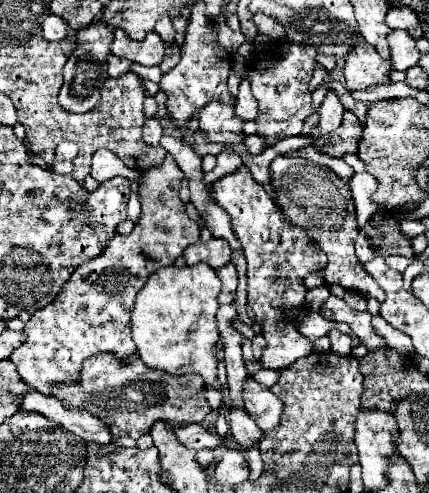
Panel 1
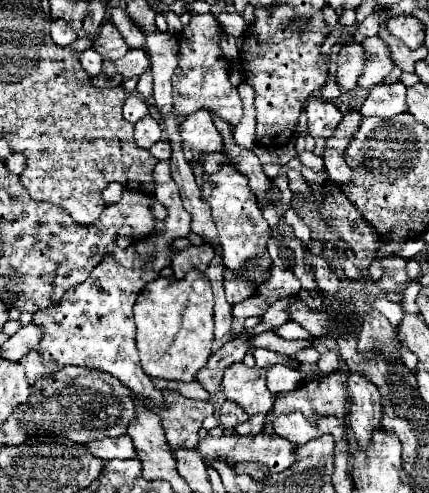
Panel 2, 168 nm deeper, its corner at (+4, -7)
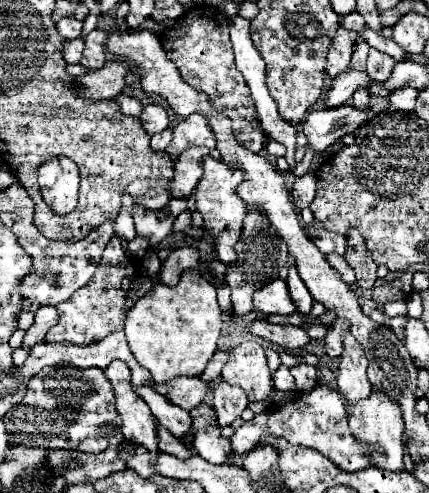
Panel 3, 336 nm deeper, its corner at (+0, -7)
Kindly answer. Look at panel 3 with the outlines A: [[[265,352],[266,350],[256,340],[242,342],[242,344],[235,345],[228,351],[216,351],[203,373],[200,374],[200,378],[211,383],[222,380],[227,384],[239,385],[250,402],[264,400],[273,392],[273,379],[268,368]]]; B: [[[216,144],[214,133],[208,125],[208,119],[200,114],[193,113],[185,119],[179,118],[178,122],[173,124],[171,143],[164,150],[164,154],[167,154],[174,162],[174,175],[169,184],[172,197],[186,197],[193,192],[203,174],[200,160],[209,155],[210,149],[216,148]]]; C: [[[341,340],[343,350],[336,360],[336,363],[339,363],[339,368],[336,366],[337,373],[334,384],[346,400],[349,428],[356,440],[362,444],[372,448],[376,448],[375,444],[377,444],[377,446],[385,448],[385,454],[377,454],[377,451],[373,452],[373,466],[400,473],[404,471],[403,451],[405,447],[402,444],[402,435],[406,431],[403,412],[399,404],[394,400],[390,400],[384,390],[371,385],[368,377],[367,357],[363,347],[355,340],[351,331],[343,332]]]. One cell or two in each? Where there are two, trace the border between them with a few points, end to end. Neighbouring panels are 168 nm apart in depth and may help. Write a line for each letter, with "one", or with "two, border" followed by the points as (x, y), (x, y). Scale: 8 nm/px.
A: two, border (228, 351), (227, 358), (220, 369), (220, 379)
B: two, border (209, 149), (205, 146), (190, 147), (184, 150), (174, 163)
C: two, border (372, 386), (367, 396), (347, 404)

